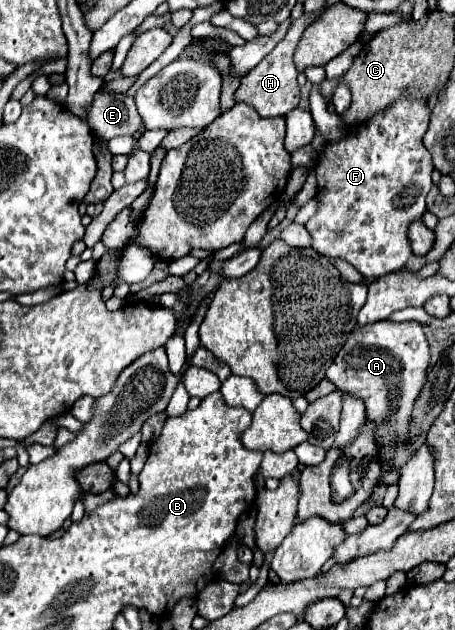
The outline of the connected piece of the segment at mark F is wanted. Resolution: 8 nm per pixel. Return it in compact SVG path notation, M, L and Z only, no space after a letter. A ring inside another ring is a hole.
M402 98L402 100L396 100L384 114L378 114L378 116L374 116L374 118L370 118L370 120L354 126L354 128L350 128L350 132L346 134L344 140L326 146L326 156L322 160L318 160L318 166L316 166L316 178L318 178L318 212L306 222L306 228L312 234L312 248L318 254L322 254L322 256L342 256L344 260L348 260L366 278L384 276L384 274L390 274L390 272L396 272L396 270L404 268L408 256L412 254L412 248L410 248L410 242L408 242L408 236L406 236L408 224L414 218L422 218L422 214L426 210L426 196L428 196L428 192L432 188L432 170L434 170L432 156L426 150L426 146L422 144L422 136L426 134L426 128L428 128L428 118L430 118L430 112L428 112L426 102Z

